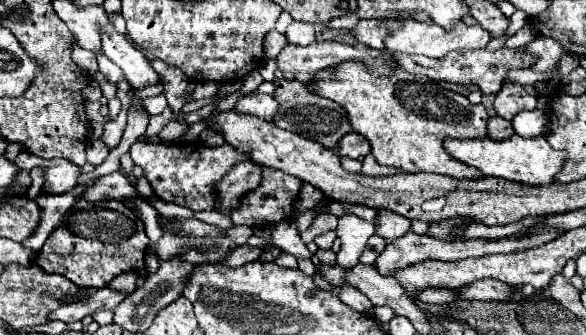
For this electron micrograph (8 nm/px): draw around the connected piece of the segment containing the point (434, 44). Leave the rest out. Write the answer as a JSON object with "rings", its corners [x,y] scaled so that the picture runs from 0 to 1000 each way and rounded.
{"rings":[[[659,57],[648,63],[648,75],[655,75],[666,99],[655,116],[659,146],[666,146],[669,158],[700,158],[700,164],[727,164],[727,170],[758,170],[768,152],[788,152],[788,146],[823,146],[833,134],[836,122],[836,99],[829,87],[823,87],[819,75],[799,81],[795,69],[778,75],[775,87],[761,93],[751,75],[741,69],[720,69],[710,57]]]}

